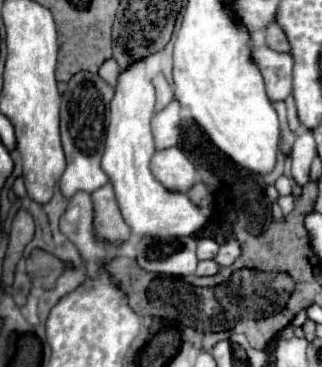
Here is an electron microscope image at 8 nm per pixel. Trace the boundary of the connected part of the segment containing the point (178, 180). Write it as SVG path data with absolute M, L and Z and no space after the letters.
M162 148L154 152L150 170L154 178L170 192L188 192L196 184L196 168L178 148Z

